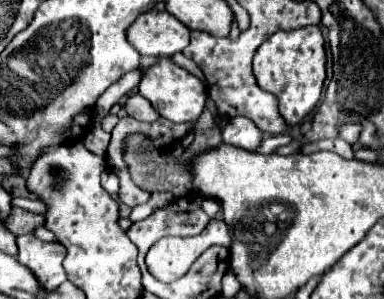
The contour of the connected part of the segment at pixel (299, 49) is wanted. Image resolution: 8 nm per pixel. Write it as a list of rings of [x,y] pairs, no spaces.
[[[310,25],[294,31],[278,31],[272,37],[268,37],[256,49],[254,77],[260,89],[276,95],[278,111],[286,121],[286,125],[294,127],[302,123],[318,105],[322,95],[322,85],[326,79],[326,51],[320,27]]]

